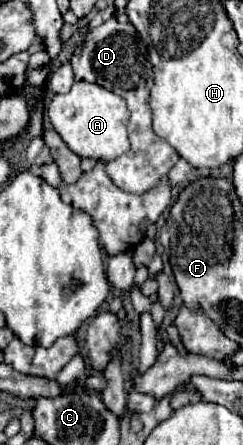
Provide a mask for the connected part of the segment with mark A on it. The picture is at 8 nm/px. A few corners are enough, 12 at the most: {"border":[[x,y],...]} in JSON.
{"border":[[75,82],[51,100],[55,132],[81,158],[129,150],[127,104]]}

